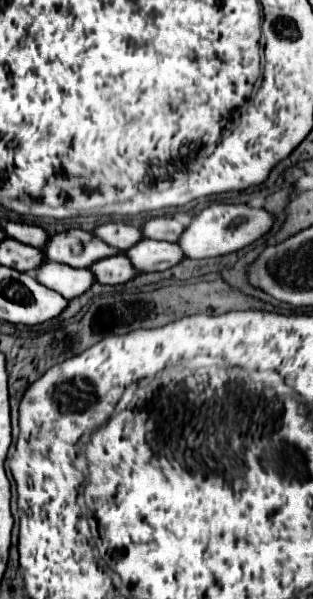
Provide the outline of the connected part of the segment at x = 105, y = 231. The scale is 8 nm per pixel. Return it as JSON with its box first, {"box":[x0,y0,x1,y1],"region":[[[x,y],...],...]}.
{"box":[94,222,142,250],"region":[[[110,222],[110,224],[98,226],[94,230],[94,234],[98,238],[102,238],[106,244],[120,248],[120,250],[128,250],[130,246],[134,246],[142,240],[142,228],[130,226],[124,222]]]}

